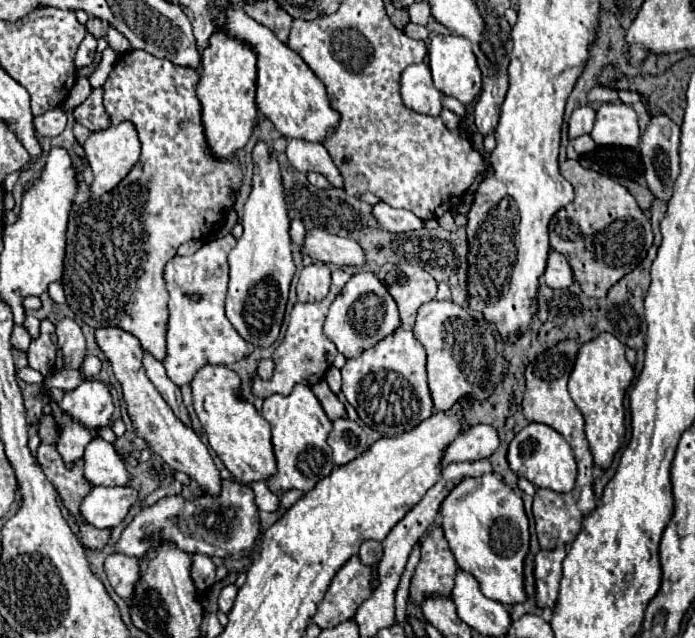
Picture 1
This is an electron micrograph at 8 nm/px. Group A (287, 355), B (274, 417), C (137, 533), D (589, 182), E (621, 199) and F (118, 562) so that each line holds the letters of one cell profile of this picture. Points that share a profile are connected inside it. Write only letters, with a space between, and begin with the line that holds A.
A
B
C
D E
F

